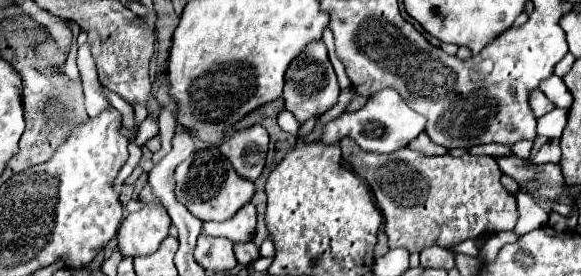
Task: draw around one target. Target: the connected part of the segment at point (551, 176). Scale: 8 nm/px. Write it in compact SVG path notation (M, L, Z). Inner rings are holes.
M517 155L497 157L497 161L501 163L501 171L505 175L511 175L535 197L547 197L555 201L563 193L563 175L557 163L531 165L529 161L519 159Z

